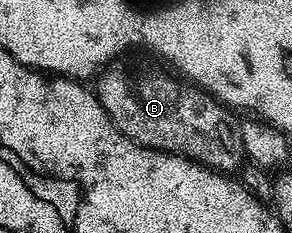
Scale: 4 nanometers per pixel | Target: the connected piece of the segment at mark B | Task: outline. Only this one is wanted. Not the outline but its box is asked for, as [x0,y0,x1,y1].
[94,67,245,175]

